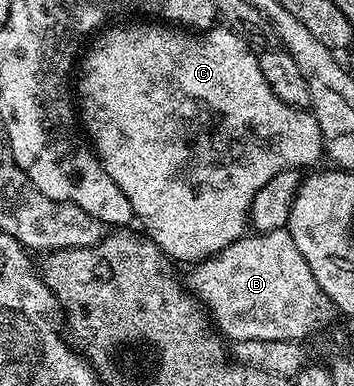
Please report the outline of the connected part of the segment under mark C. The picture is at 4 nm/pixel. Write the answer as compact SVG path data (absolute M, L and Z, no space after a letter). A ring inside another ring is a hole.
M134 20L123 21L126 22L123 26L107 25L93 39L93 42L95 41L94 47L90 51L88 51L89 49L85 51L85 54L87 53L86 59L84 59L85 54L81 59L82 75L78 78L78 102L82 105L80 122L97 153L98 161L102 163L108 176L112 176L112 180L118 185L120 192L124 192L124 196L128 196L134 209L135 219L139 223L142 221L143 227L141 226L141 229L145 231L150 241L157 244L165 252L166 257L171 260L179 258L182 262L197 264L203 258L219 254L221 250L228 248L247 233L252 200L256 196L256 192L260 192L260 188L264 188L268 177L266 162L270 162L269 169L271 171L277 172L298 170L303 168L302 166L314 168L319 165L318 161L323 161L324 147L320 124L316 124L316 116L309 109L289 106L284 104L284 100L276 97L272 88L268 88L268 80L264 80L264 72L260 72L258 54L255 51L250 51L251 43L247 39L241 38L236 32L226 29L225 26L218 24L209 30L191 32L186 28L159 24L154 20L130 21Z

